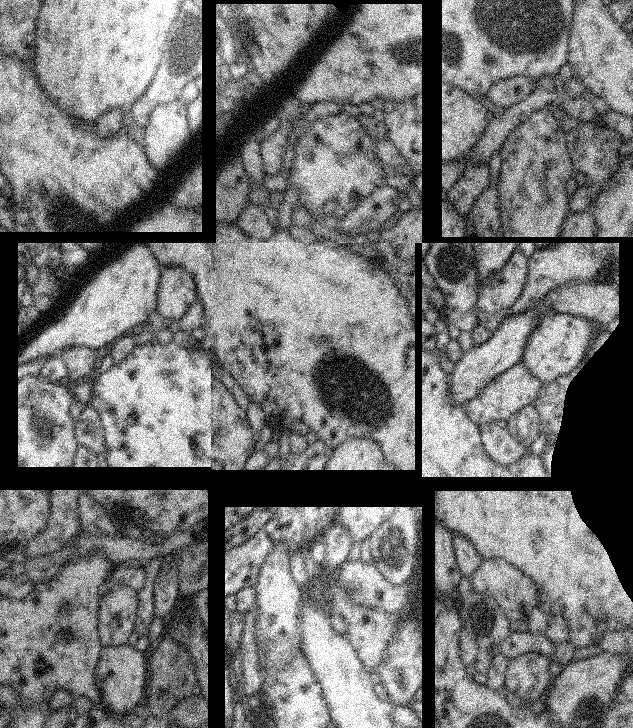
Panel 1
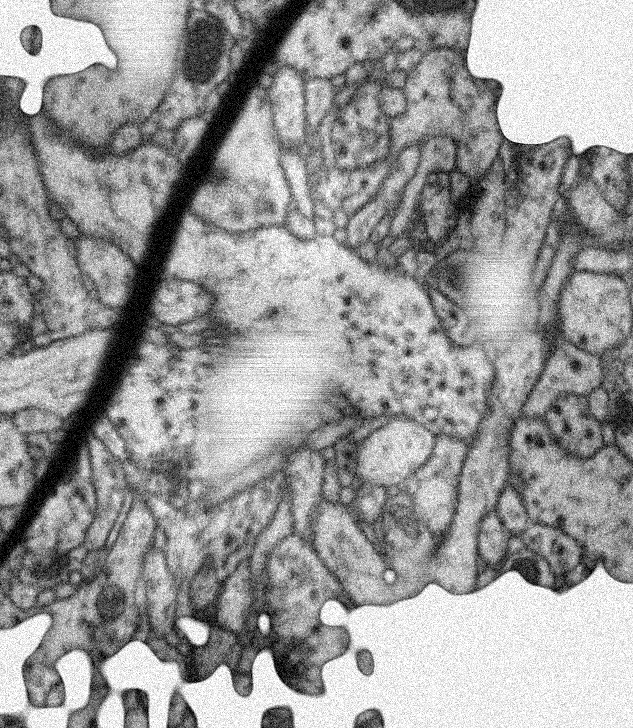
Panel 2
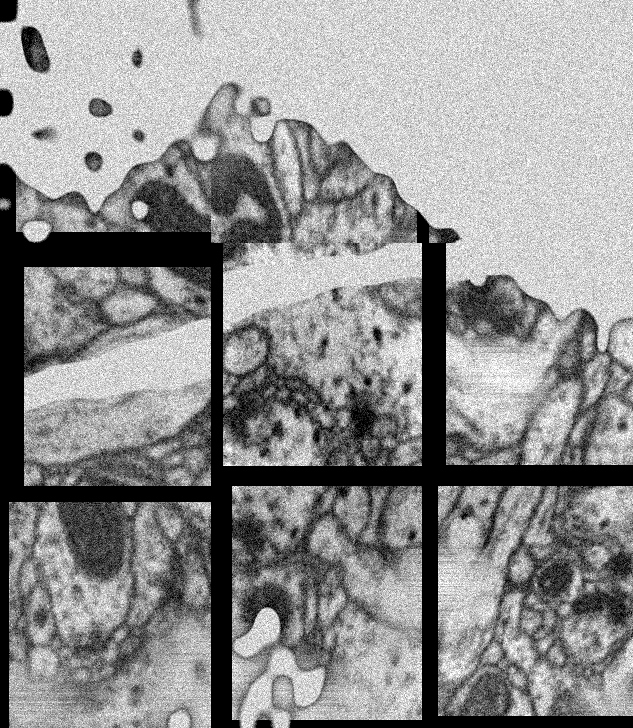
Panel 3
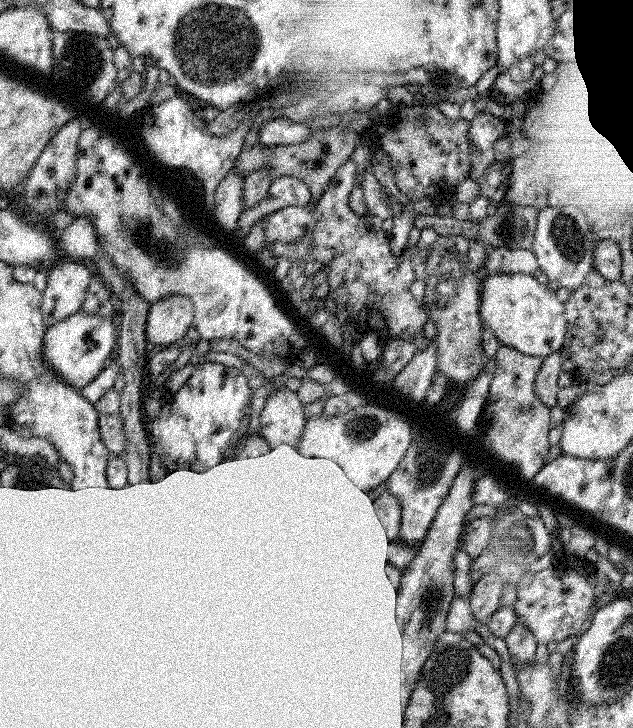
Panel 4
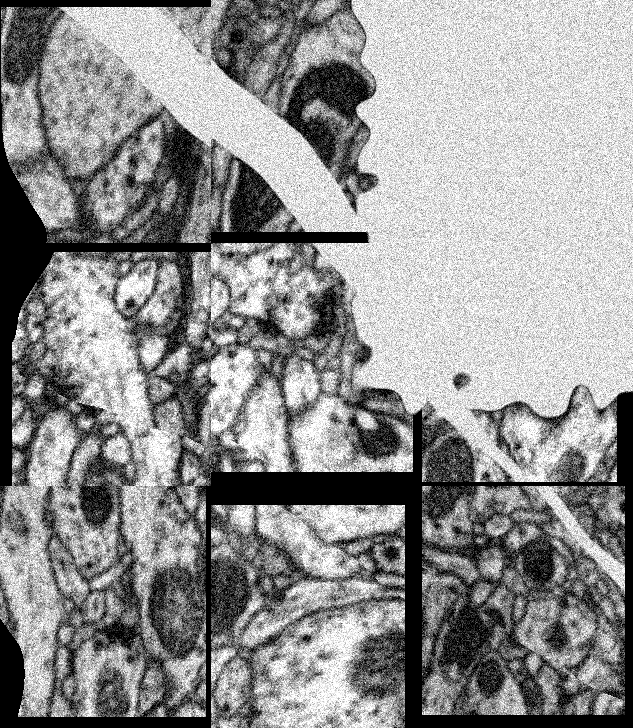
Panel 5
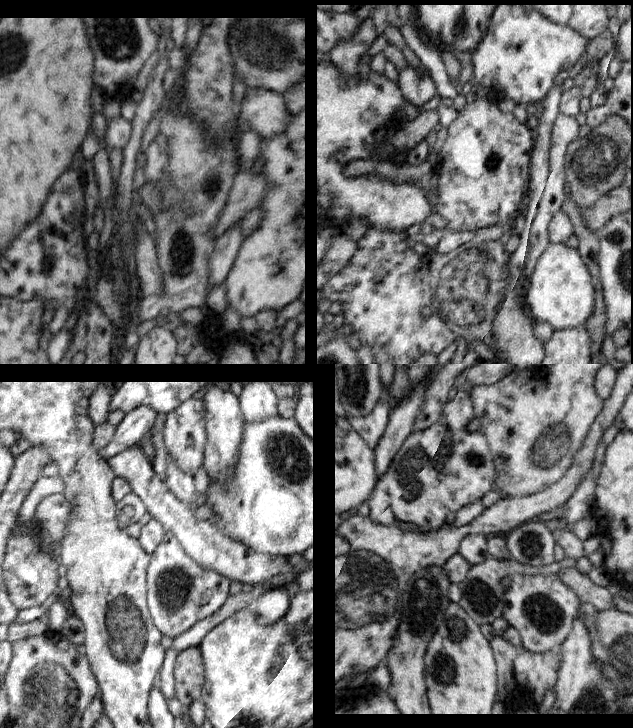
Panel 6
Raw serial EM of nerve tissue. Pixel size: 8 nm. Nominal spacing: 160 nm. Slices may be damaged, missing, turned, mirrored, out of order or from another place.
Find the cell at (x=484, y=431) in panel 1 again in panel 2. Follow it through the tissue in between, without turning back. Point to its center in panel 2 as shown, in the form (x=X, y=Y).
(x=579, y=434)

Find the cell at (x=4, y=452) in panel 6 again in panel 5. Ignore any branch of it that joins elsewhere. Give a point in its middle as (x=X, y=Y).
(x=34, y=599)

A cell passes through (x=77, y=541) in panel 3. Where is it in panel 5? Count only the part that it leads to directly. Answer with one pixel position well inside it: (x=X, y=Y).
(x=85, y=504)

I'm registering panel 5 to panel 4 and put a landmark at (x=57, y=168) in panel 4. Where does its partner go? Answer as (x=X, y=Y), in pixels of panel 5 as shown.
(x=143, y=155)

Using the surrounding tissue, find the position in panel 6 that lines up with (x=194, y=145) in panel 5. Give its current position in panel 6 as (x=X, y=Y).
(x=115, y=191)

